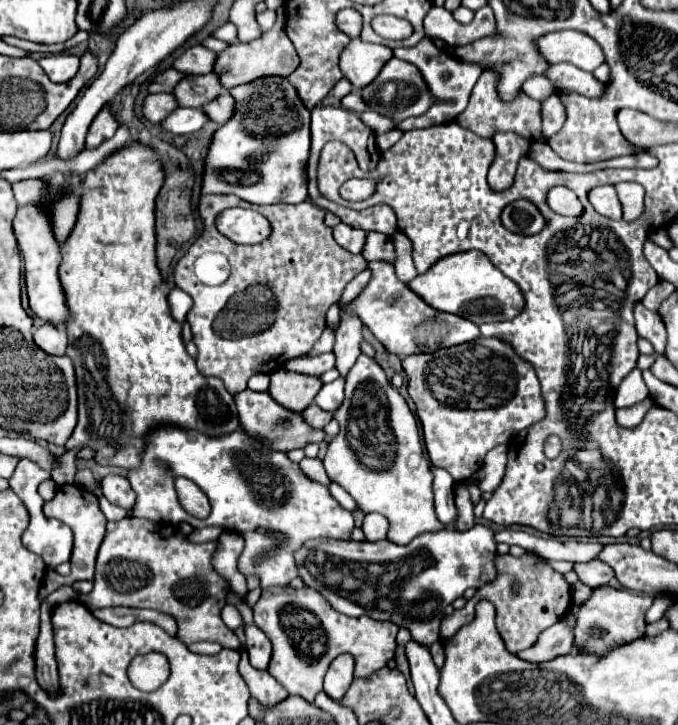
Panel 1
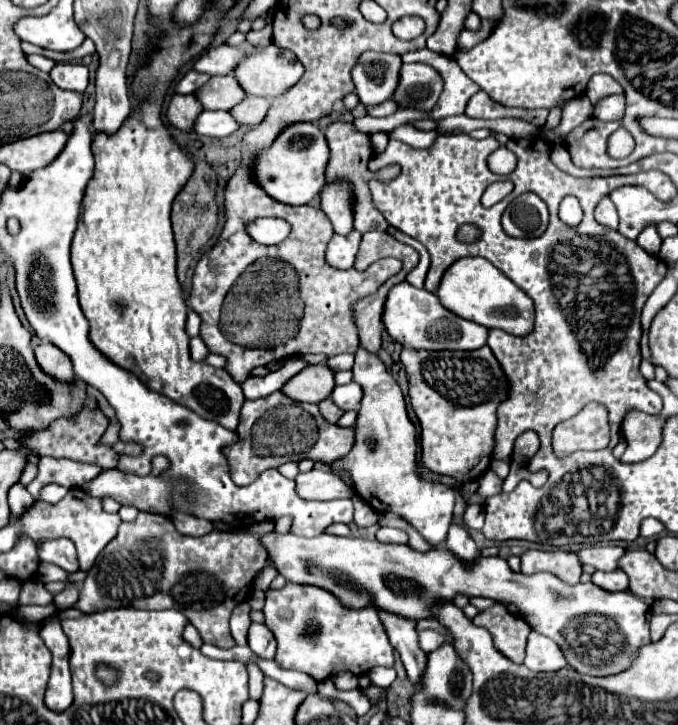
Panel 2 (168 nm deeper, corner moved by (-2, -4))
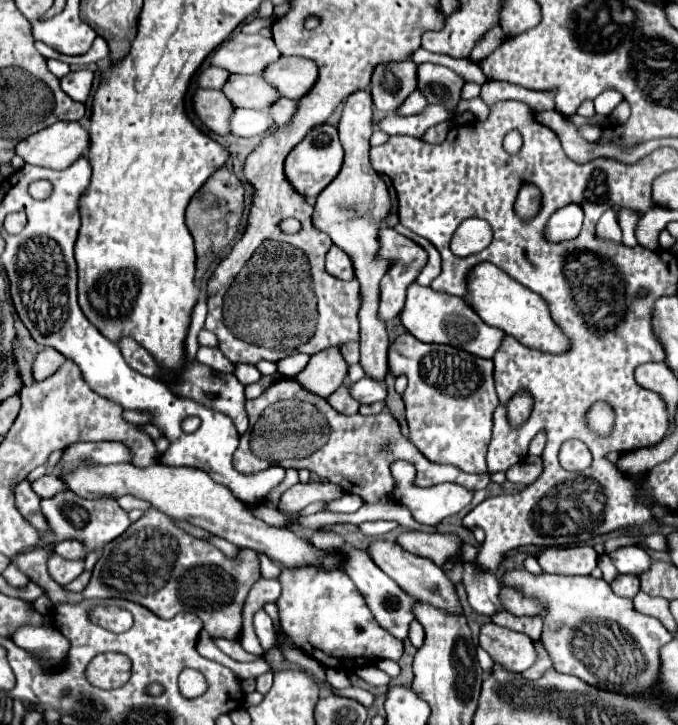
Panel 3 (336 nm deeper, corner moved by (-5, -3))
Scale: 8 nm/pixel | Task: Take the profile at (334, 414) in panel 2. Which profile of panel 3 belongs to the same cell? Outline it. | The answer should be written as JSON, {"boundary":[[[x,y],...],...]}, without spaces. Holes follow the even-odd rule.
{"boundary":[[[342,385],[340,389],[336,389],[336,391],[328,397],[328,403],[330,403],[338,413],[342,413],[342,415],[354,415],[354,413],[358,413],[358,407],[360,407],[360,403],[350,397],[346,385]]]}

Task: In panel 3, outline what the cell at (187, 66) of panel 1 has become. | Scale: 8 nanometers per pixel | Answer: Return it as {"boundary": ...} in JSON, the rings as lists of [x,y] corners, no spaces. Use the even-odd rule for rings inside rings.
{"boundary":[[[236,33],[212,53],[212,65],[236,75],[260,75],[264,65],[280,57],[274,41],[262,35]]]}

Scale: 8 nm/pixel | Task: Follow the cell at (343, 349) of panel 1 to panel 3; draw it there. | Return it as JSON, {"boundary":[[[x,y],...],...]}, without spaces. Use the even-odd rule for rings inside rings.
{"boundary":[[[382,227],[382,229],[378,231],[378,243],[380,243],[380,249],[378,249],[379,257],[388,260],[396,259],[396,265],[394,265],[394,267],[384,275],[384,279],[380,281],[380,307],[378,307],[378,317],[380,317],[382,321],[390,321],[390,319],[394,319],[394,317],[400,313],[400,309],[404,307],[406,289],[408,289],[410,283],[416,281],[420,269],[426,265],[428,255],[426,255],[426,251],[424,251],[418,243],[406,239],[404,235],[396,233],[396,231],[390,229],[390,227]]]}

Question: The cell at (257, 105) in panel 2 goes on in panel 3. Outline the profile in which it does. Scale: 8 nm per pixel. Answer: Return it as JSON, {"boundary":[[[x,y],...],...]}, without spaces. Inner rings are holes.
{"boundary":[[[278,97],[278,99],[268,107],[268,115],[270,115],[270,119],[274,121],[274,125],[284,127],[284,125],[290,121],[294,109],[296,109],[296,101]]]}

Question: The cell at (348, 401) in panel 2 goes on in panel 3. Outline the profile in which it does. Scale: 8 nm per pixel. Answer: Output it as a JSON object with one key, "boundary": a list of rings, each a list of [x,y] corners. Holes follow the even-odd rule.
{"boundary":[[[364,377],[358,383],[348,385],[348,391],[362,405],[386,399],[386,385],[380,385],[380,381],[372,381],[370,377]]]}

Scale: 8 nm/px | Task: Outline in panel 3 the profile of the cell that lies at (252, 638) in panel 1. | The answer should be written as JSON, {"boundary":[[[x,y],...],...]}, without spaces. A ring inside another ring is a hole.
{"boundary":[[[256,611],[254,613],[254,629],[260,639],[260,645],[264,651],[270,651],[276,645],[276,631],[272,619],[266,615],[266,611]]]}

